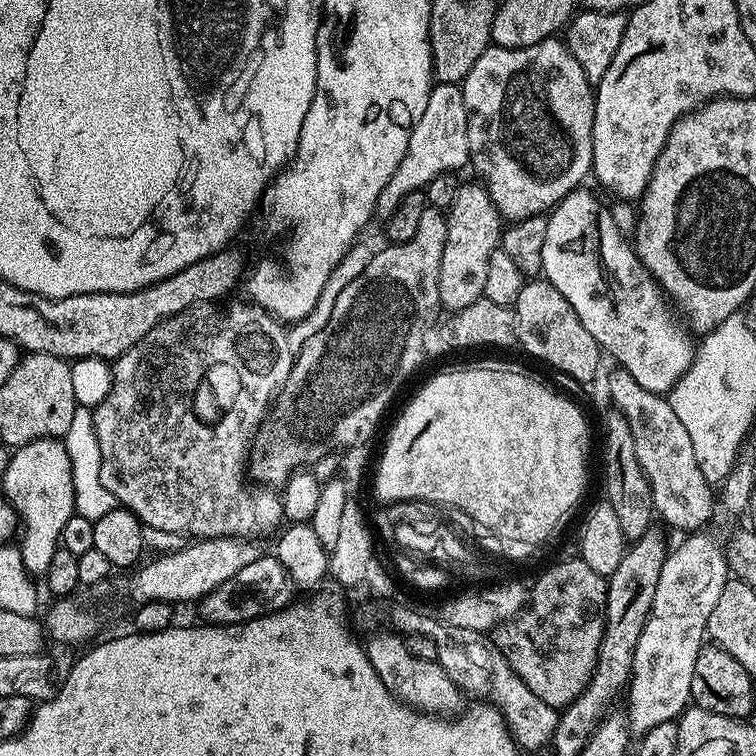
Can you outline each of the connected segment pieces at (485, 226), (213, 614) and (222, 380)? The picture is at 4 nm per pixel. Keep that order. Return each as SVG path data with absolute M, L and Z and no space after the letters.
M461 183L456 190L456 197L451 208L447 209L448 229L446 230L446 246L442 250L442 258L436 274L436 294L441 305L448 307L449 313L460 312L474 301L481 299L486 286L486 266L490 266L490 254L501 247L502 217L494 206L487 188L483 183Z
M261 554L254 562L250 562L250 566L242 566L238 574L226 578L222 586L200 597L199 619L210 624L244 624L248 620L257 620L265 612L276 612L279 608L288 607L294 600L292 592L294 585L288 579L282 562L278 562L275 555Z
M209 302L195 304L178 314L174 314L158 322L133 348L126 350L126 354L111 361L112 389L106 394L101 404L96 405L92 417L94 430L98 434L98 450L102 450L102 484L106 490L114 494L116 500L134 513L145 528L157 528L167 532L187 534L192 538L207 538L209 536L239 536L241 538L261 538L267 532L275 533L281 527L280 520L285 519L284 501L279 491L259 483L244 481L244 472L240 468L228 468L224 472L224 460L242 460L249 457L250 445L257 435L258 429L265 423L270 411L270 405L280 390L280 385L292 369L294 359L294 345L290 339L290 332L275 316L260 308L257 304L224 304L228 302Z

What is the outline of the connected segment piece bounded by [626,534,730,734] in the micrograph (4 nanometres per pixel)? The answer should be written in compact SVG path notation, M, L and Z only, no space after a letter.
M688 534L676 549L669 551L664 557L662 574L658 578L658 590L654 590L652 608L648 611L648 621L638 638L638 646L634 650L634 662L630 683L626 689L628 696L628 726L633 733L643 734L668 721L675 721L685 708L689 707L694 682L694 662L698 662L698 654L706 640L708 619L718 603L718 597L728 585L728 557L722 544L712 536L704 534Z

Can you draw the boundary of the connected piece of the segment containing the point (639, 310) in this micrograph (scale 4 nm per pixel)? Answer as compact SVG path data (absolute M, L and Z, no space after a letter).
M581 186L562 198L547 217L546 240L542 249L543 279L549 280L558 294L562 294L562 298L566 298L570 306L574 306L578 322L582 322L582 326L590 330L594 342L598 342L607 355L609 352L617 360L615 363L626 369L630 378L634 378L634 382L642 386L642 390L667 394L692 365L693 333L682 323L667 295L660 291L659 284L638 259L629 237L627 240L620 233L615 218L604 209L603 202L586 189L587 187Z

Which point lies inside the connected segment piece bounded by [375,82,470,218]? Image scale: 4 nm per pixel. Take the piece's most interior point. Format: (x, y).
(438, 144)

